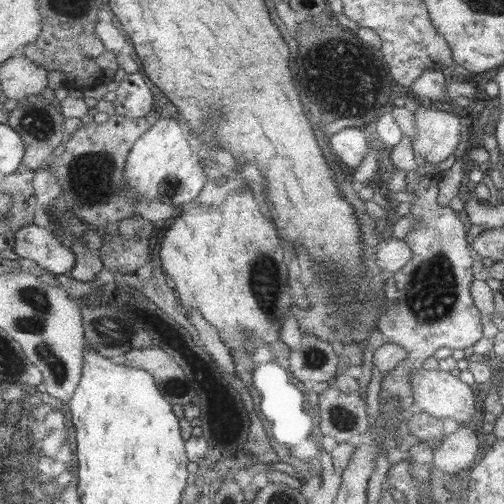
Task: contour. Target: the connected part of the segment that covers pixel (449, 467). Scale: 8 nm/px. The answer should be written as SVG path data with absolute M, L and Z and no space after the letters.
M461 425L440 447L433 449L432 464L445 473L468 472L479 463L483 444L481 436Z

